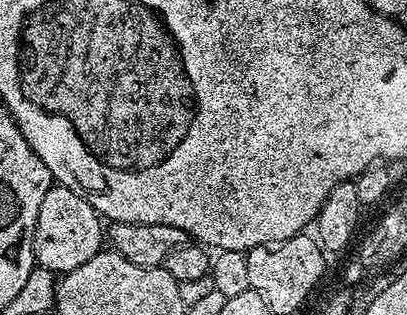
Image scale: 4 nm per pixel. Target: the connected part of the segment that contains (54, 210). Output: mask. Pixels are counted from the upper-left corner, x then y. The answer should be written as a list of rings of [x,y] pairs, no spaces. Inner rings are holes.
[[[52,186],[41,201],[35,227],[35,263],[56,274],[66,274],[85,266],[89,258],[101,251],[105,244],[105,224],[95,207],[74,188]]]

